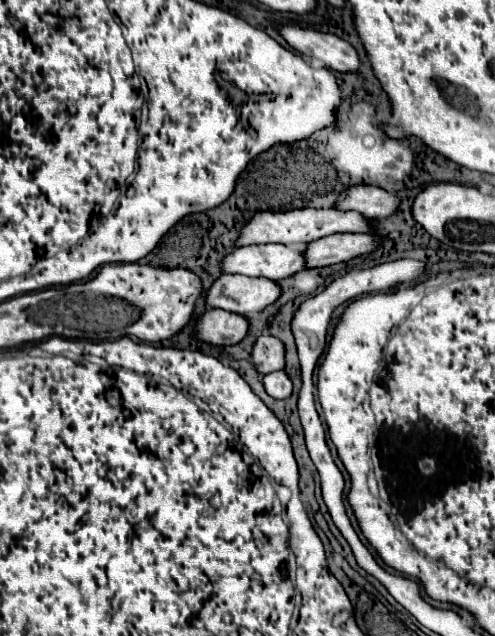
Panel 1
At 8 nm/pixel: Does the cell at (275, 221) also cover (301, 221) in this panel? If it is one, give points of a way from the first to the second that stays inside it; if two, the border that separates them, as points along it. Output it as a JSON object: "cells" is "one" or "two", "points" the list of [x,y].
{"cells":"one","points":[[289,220]]}

